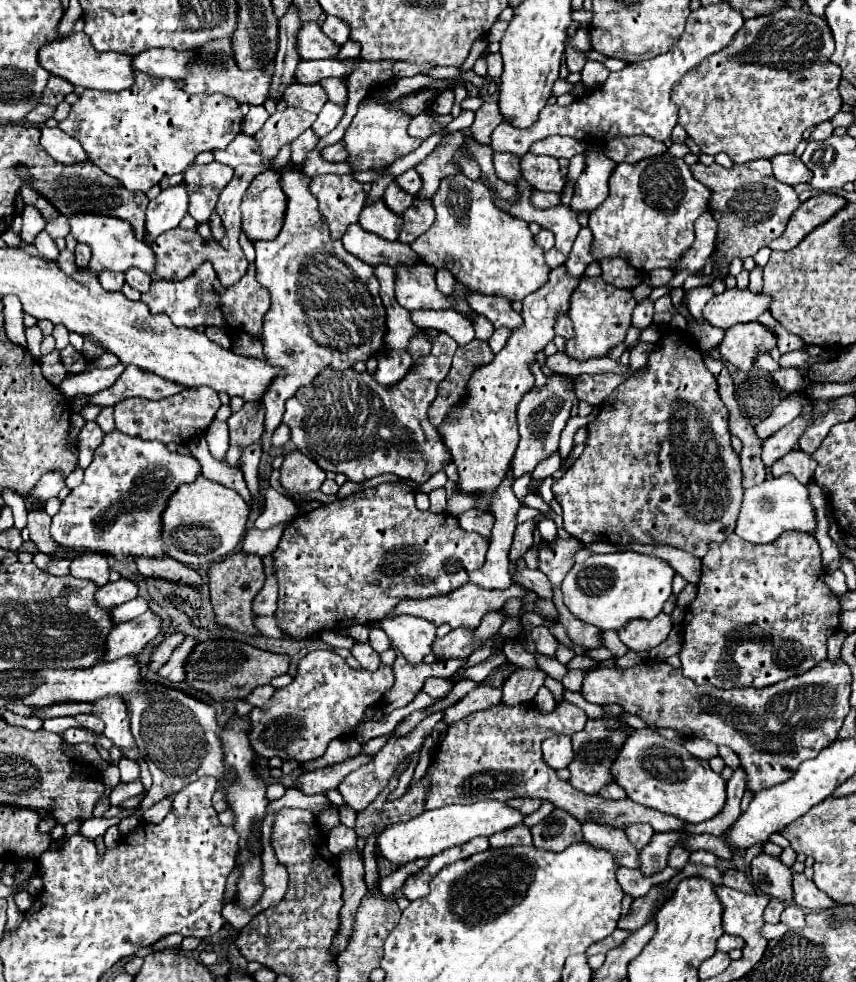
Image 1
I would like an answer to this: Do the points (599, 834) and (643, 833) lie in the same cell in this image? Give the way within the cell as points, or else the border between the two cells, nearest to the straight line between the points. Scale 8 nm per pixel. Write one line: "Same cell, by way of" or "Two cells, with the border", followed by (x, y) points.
Two cells, with the border (625, 830), (625, 834), (628, 836), (628, 839), (632, 842), (632, 845), (641, 850)

